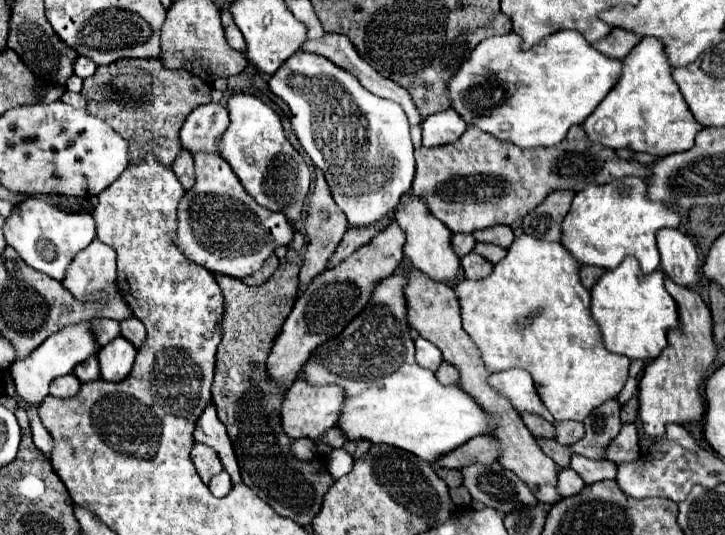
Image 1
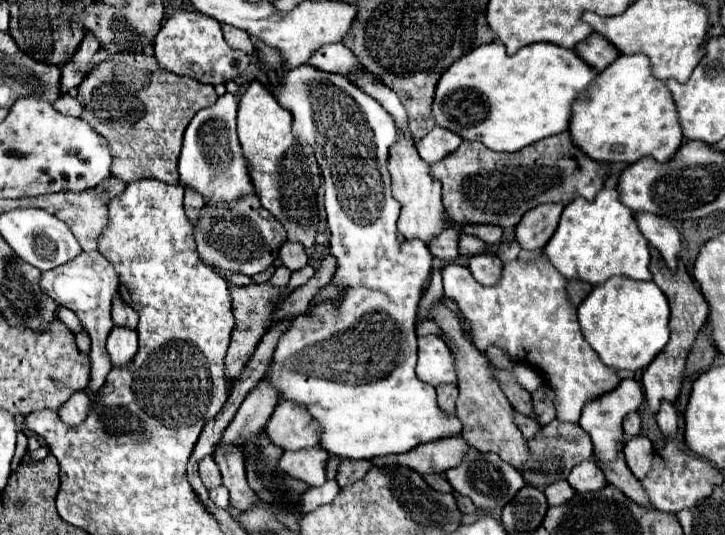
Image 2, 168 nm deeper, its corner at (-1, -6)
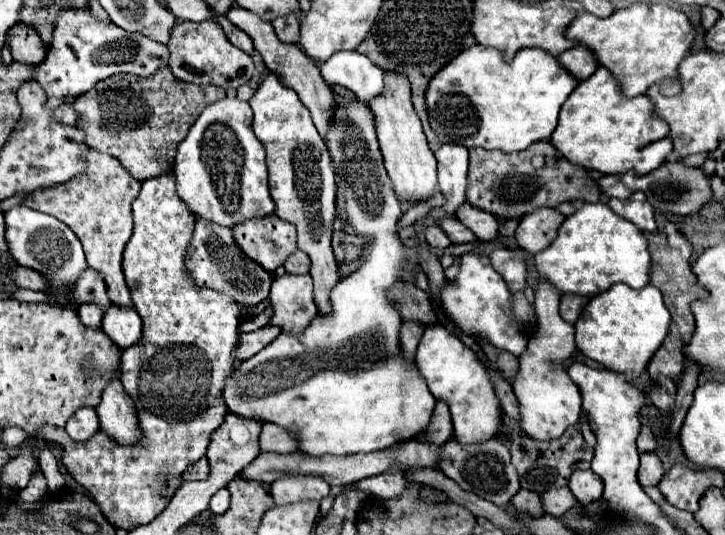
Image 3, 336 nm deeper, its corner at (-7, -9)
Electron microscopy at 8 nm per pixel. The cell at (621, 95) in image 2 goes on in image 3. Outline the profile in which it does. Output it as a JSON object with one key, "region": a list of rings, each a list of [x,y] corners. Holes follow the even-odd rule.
{"region":[[[599,67],[595,71],[595,75],[581,81],[579,89],[575,89],[575,93],[571,93],[571,97],[563,103],[563,109],[559,113],[559,125],[557,125],[555,133],[551,135],[551,143],[575,165],[583,165],[585,169],[601,171],[603,175],[619,175],[619,173],[625,173],[631,169],[635,173],[649,173],[649,171],[657,169],[673,150],[673,143],[669,135],[665,135],[661,139],[653,139],[653,141],[649,137],[639,139],[635,135],[635,125],[651,125],[651,117],[657,117],[655,103],[647,95],[639,95],[633,99],[625,97],[617,77],[609,69]]]}

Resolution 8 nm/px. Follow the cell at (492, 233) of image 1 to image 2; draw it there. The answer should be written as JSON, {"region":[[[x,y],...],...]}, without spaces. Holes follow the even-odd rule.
{"region":[[[481,224],[481,226],[461,226],[461,230],[465,234],[473,234],[477,238],[481,238],[487,244],[497,244],[501,240],[503,230],[499,226],[489,226],[489,224]]]}

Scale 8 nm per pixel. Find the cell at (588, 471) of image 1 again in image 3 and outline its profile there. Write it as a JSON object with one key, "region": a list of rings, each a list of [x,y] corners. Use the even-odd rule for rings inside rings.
{"region":[[[591,469],[575,471],[569,479],[569,487],[581,505],[585,505],[587,501],[597,501],[603,495],[603,481]]]}

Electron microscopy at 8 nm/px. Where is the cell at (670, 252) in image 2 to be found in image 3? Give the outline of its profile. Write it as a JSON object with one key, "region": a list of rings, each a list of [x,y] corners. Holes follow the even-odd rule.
{"region":[[[633,193],[629,199],[619,201],[619,199],[611,199],[609,207],[619,213],[621,217],[625,217],[627,221],[635,223],[641,231],[649,231],[655,233],[657,231],[657,223],[655,223],[655,213],[653,207],[647,203],[647,199],[643,197],[643,193]]]}

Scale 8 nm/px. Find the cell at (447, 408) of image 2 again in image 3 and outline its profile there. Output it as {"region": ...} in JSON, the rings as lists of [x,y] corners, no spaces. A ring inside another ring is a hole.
{"region":[[[437,401],[431,425],[417,439],[435,441],[437,445],[443,445],[451,439],[451,435],[453,435],[453,421],[451,421],[451,413],[449,413],[449,405],[447,405],[447,401]]]}

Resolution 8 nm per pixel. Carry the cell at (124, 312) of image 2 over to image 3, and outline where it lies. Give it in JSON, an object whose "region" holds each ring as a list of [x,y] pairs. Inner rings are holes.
{"region":[[[91,149],[91,153],[87,153],[87,161],[91,161],[87,177],[77,177],[77,181],[67,181],[67,185],[57,185],[55,189],[43,189],[43,193],[31,193],[31,197],[27,197],[23,205],[31,209],[39,207],[41,213],[53,215],[67,227],[71,227],[85,249],[89,267],[103,273],[111,303],[131,309],[135,305],[131,299],[131,291],[123,279],[121,253],[133,233],[131,203],[139,195],[141,183],[135,181],[111,155]]]}

